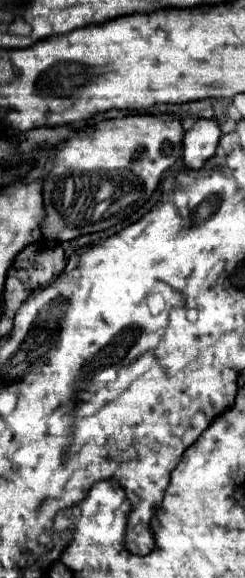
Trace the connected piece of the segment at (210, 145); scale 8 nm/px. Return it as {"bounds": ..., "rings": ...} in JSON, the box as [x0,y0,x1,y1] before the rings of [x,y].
{"bounds":[183,118,221,170],"rings":[[[213,118],[195,120],[193,128],[185,132],[183,148],[185,148],[185,168],[199,170],[215,154],[217,142],[221,138],[221,128]]]}

